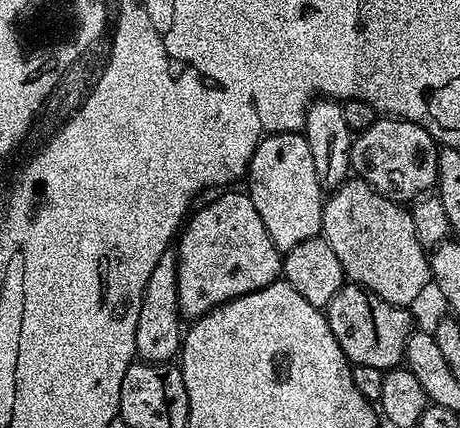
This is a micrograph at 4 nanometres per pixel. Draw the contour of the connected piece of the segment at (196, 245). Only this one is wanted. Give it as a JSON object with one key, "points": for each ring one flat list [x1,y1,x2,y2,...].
{"points":[[229,189,206,207,198,206,188,216,175,243,177,256,177,300,182,316,190,320,206,315,211,309,247,293,255,293,267,285,278,282,283,275,283,255,271,241,263,217,259,217,255,205,244,190]]}

